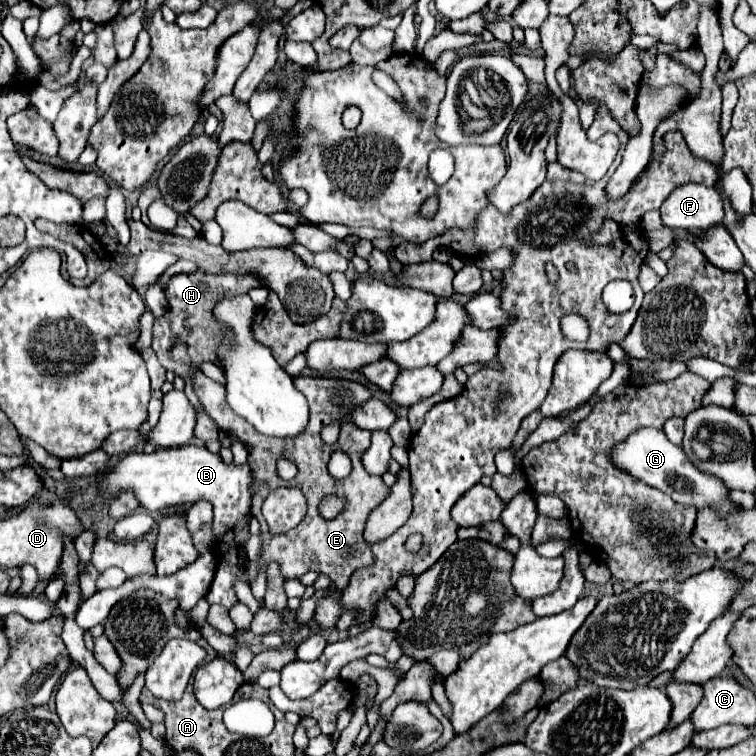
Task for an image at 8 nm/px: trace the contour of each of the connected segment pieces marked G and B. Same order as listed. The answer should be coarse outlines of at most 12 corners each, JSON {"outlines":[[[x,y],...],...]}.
{"outlines":[[[640,428],[614,464],[678,504],[744,512],[662,430]],[[204,446],[130,452],[100,484],[146,510],[208,500],[208,604],[250,582],[252,468]]]}

